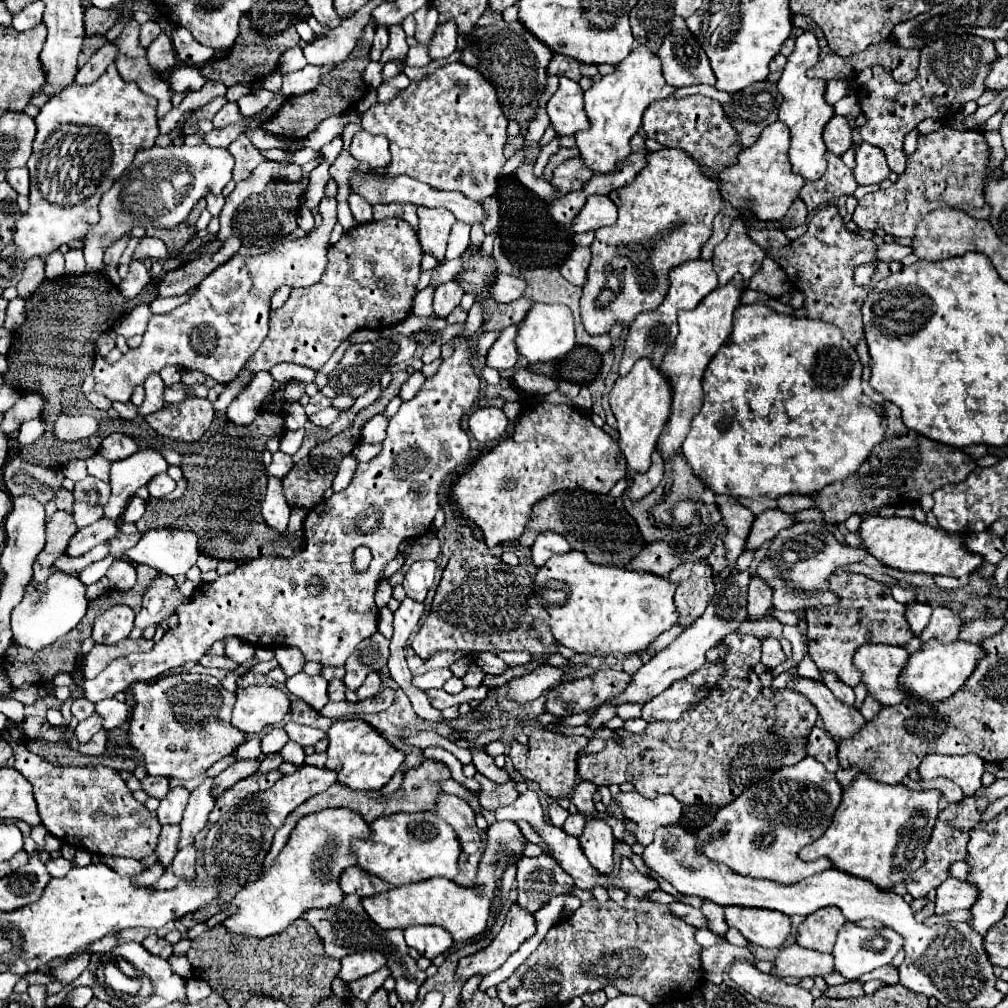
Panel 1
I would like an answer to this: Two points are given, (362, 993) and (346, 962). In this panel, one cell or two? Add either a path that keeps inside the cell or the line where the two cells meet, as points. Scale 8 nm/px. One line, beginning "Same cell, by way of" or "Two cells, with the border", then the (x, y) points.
Two cells, with the border (348, 984), (357, 981), (357, 979), (368, 977), (371, 973), (375, 973), (375, 971), (385, 966)

